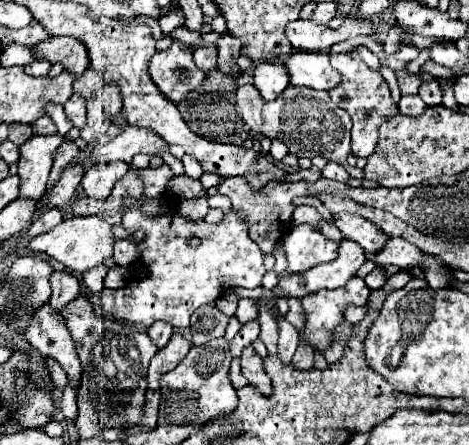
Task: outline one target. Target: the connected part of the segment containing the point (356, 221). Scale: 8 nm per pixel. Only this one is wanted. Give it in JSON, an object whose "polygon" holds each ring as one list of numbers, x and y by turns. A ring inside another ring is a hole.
{"polygon":[[340,213,340,215,332,215,332,219,344,239,358,243,368,253,380,251,384,247,384,243,388,241,388,235,384,235,384,231,380,231,376,225,362,219,360,215]]}

